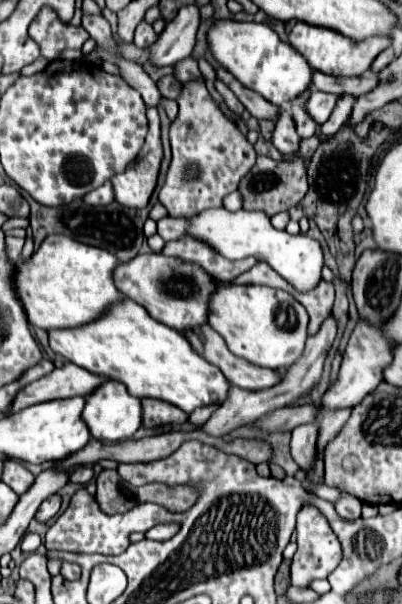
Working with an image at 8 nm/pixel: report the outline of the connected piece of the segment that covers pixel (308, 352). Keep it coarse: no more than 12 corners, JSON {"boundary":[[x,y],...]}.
{"boundary":[[329,317],[279,385],[231,387],[205,423],[221,437],[287,407],[321,377],[335,339]]}

